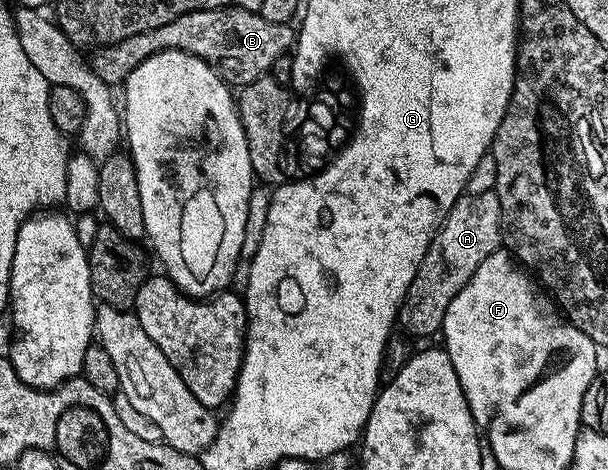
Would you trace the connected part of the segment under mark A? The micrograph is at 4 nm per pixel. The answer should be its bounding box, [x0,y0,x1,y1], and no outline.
[397,192,502,337]

